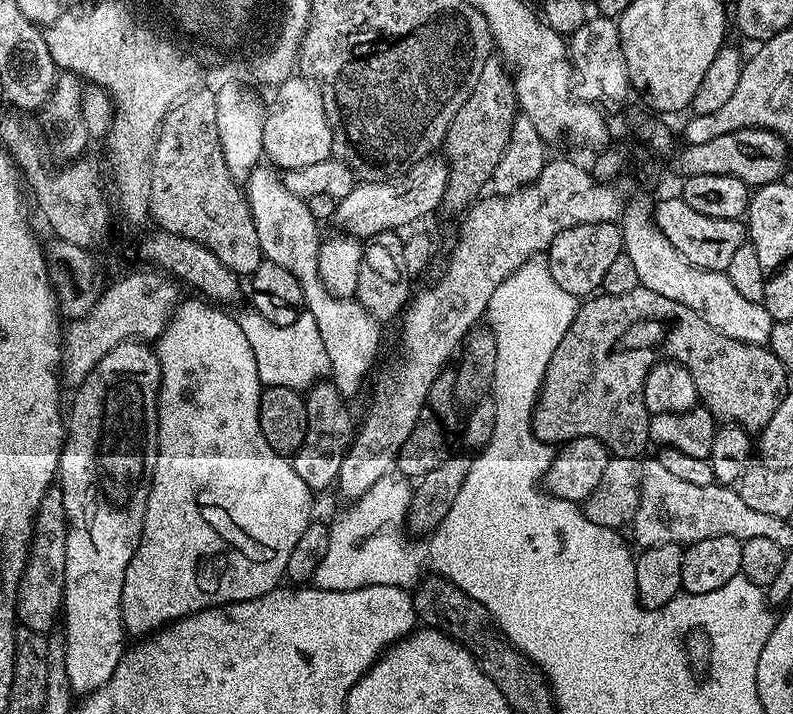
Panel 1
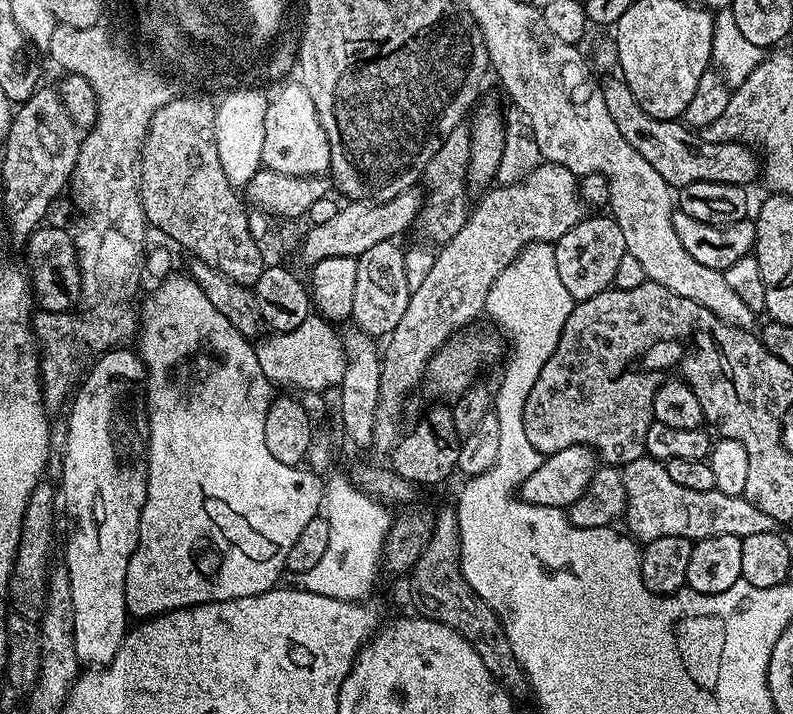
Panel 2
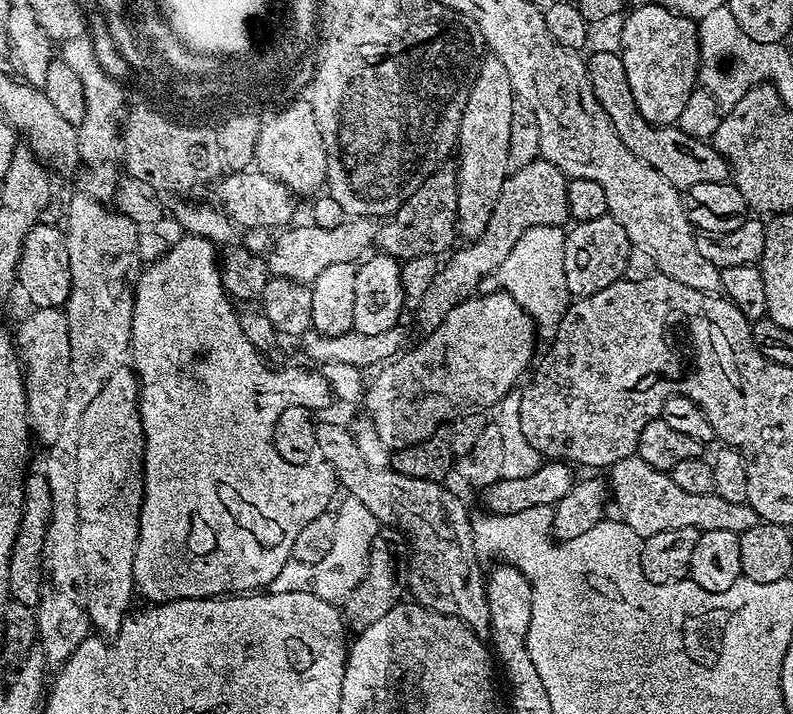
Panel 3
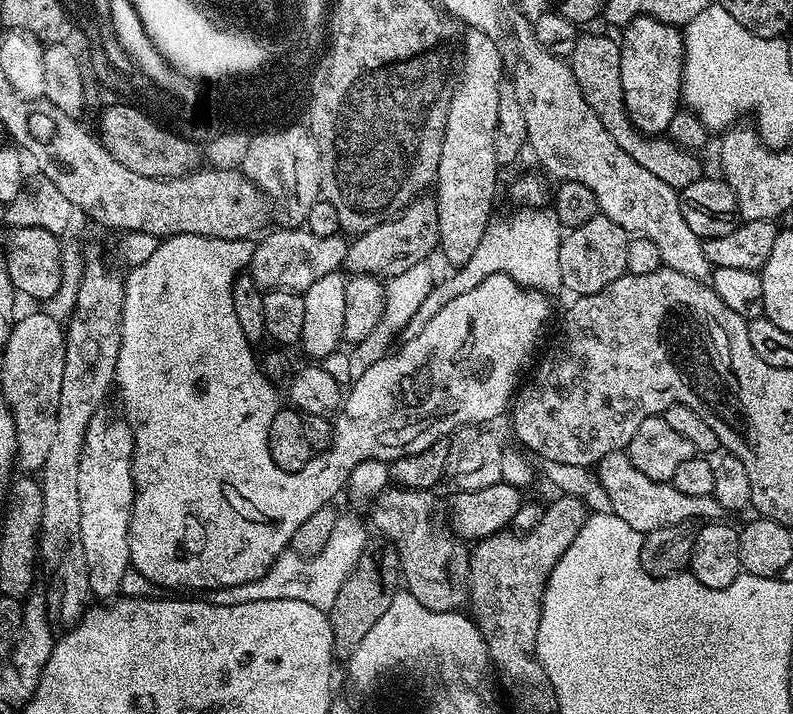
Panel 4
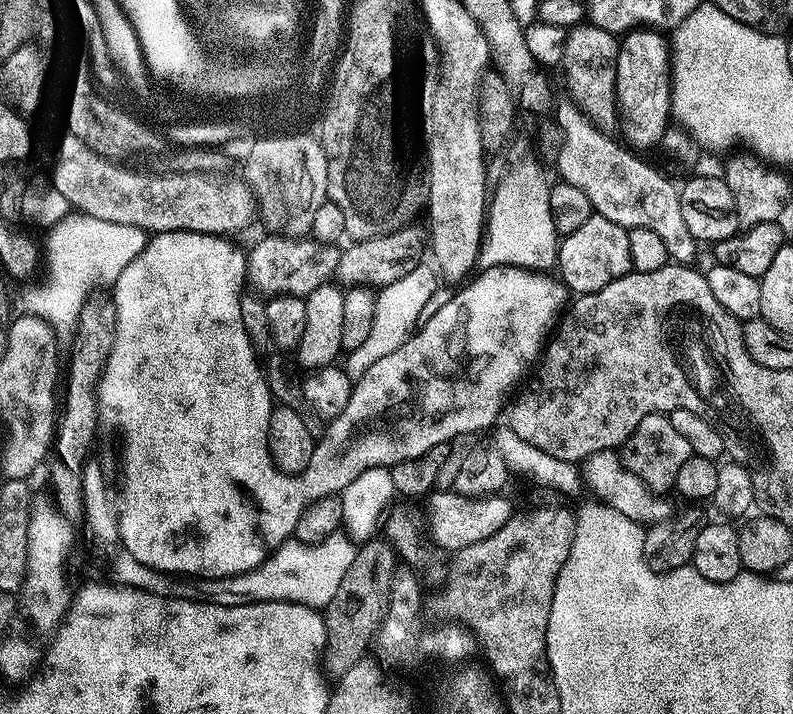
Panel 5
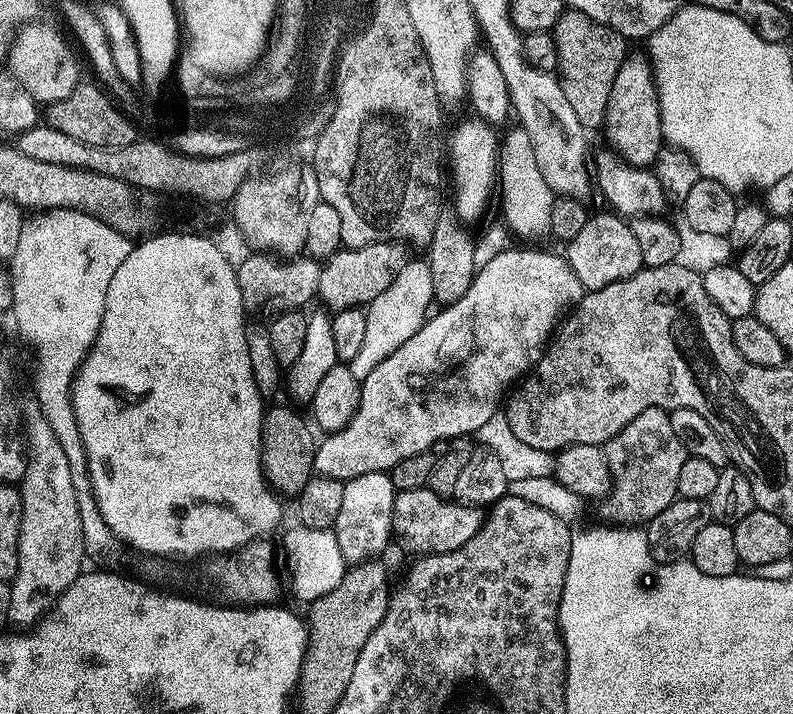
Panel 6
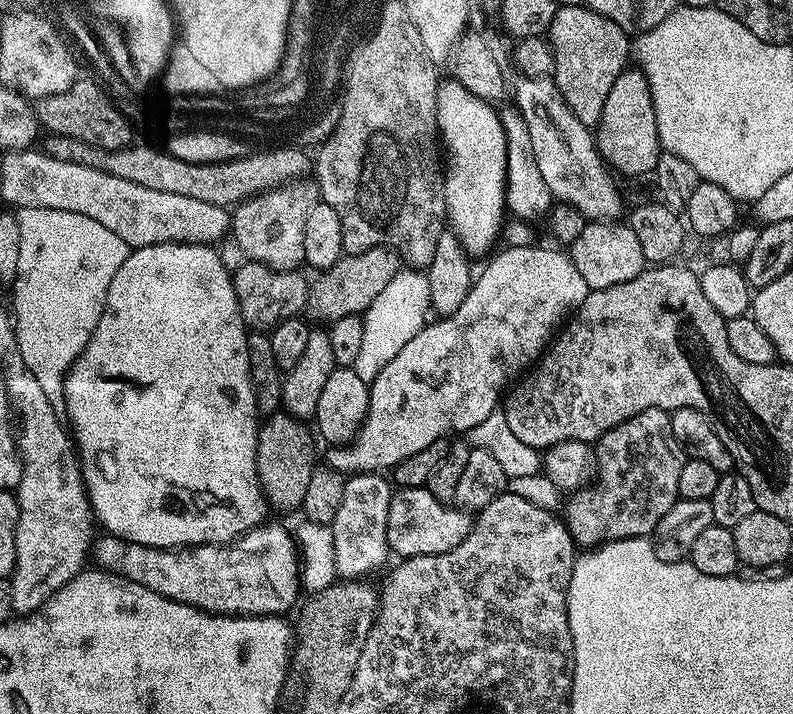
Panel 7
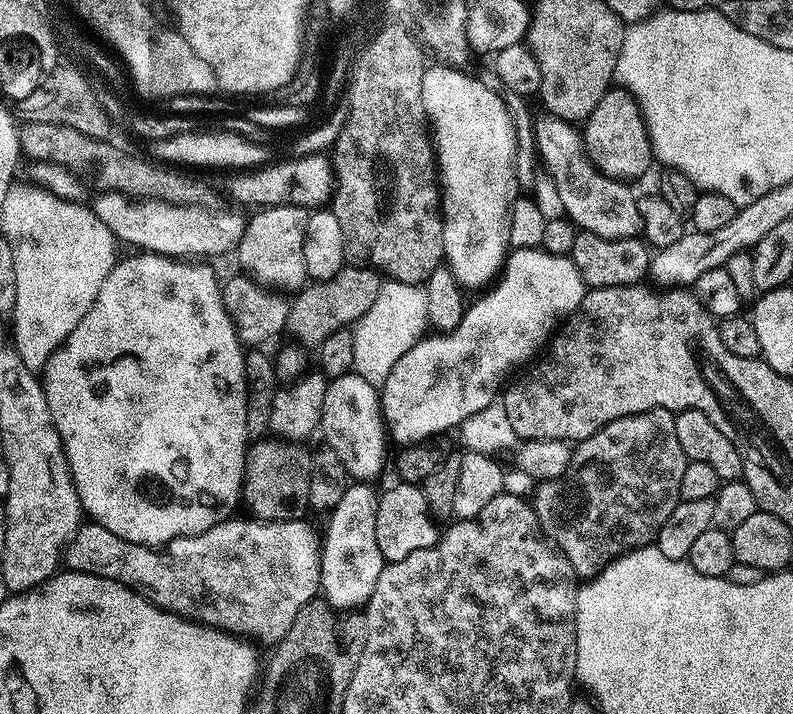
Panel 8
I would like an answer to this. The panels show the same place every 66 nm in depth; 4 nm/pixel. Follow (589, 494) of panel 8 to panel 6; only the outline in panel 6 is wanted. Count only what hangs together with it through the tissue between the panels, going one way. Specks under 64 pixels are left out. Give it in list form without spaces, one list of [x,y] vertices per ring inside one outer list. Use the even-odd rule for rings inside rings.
[[[663,408],[642,410],[634,422],[627,424],[618,434],[614,434],[602,445],[604,457],[614,477],[614,497],[616,496],[616,516],[625,520],[625,525],[640,526],[654,519],[666,506],[678,499],[678,478],[682,475],[682,462],[686,462],[688,451],[682,446],[678,434],[674,434],[674,426],[670,426],[670,415]]]

